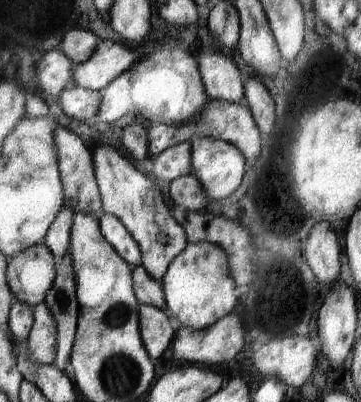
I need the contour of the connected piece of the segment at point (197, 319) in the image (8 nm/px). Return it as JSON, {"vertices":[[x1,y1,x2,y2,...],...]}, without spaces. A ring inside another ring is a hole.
{"vertices":[[207,241,189,243,169,266,161,286,173,321,178,326,193,330,211,328,217,321,227,317,237,304,228,255,221,247]]}

